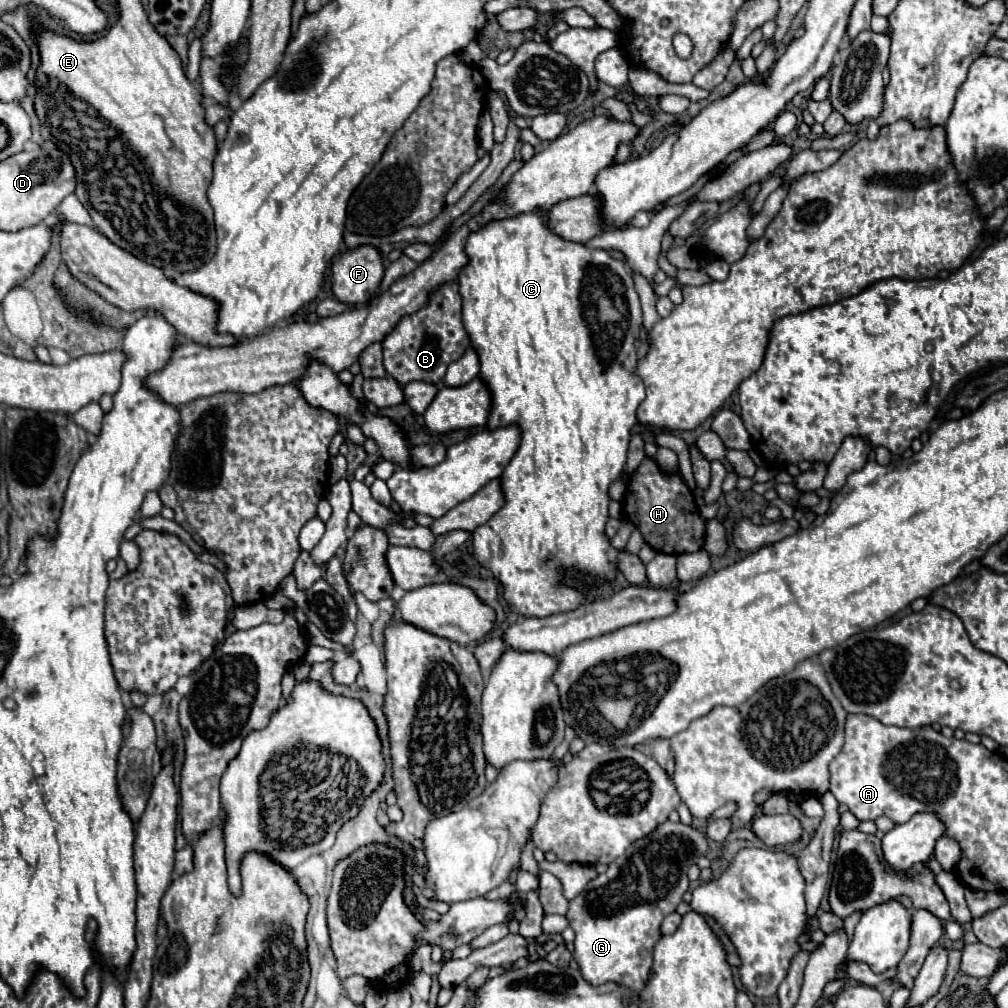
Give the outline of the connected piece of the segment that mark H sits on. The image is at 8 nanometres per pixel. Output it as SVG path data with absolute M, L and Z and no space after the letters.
M645 457L637 469L637 499L633 485L629 485L625 493L623 517L635 525L635 529L643 535L645 543L657 553L681 555L703 549L707 521L699 515L691 489L685 485L679 471L665 473L651 457Z

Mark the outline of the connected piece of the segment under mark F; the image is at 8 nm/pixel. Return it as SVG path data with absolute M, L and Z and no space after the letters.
M373 245L347 249L333 265L333 293L339 301L359 305L377 293L383 279L381 253Z

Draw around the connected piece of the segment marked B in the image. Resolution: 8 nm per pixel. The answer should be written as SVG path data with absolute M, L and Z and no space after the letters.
M457 281L441 283L429 293L427 305L399 319L395 329L383 339L383 365L387 375L405 385L409 381L427 381L439 385L447 365L459 359L471 345L461 321L461 297Z

